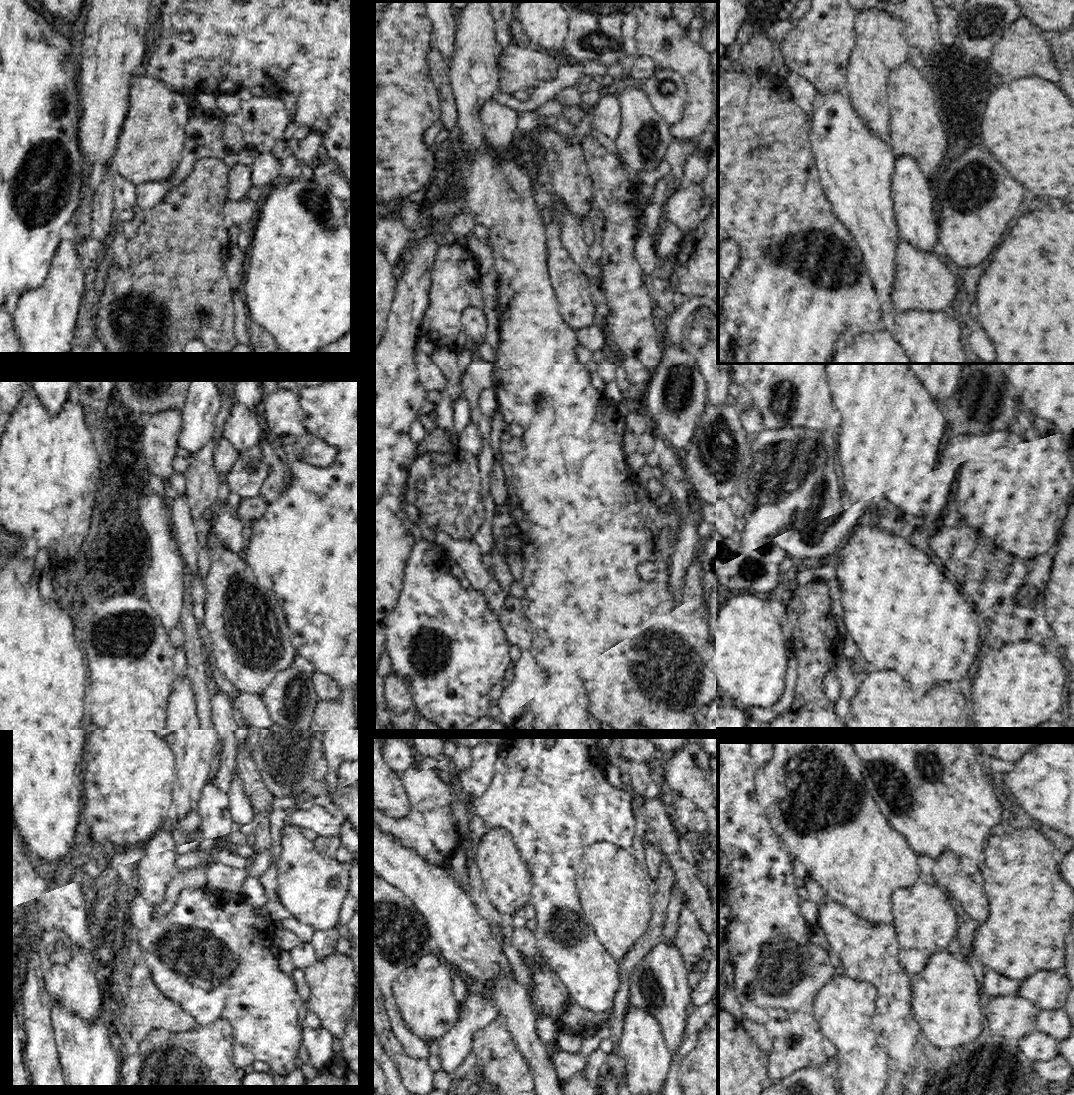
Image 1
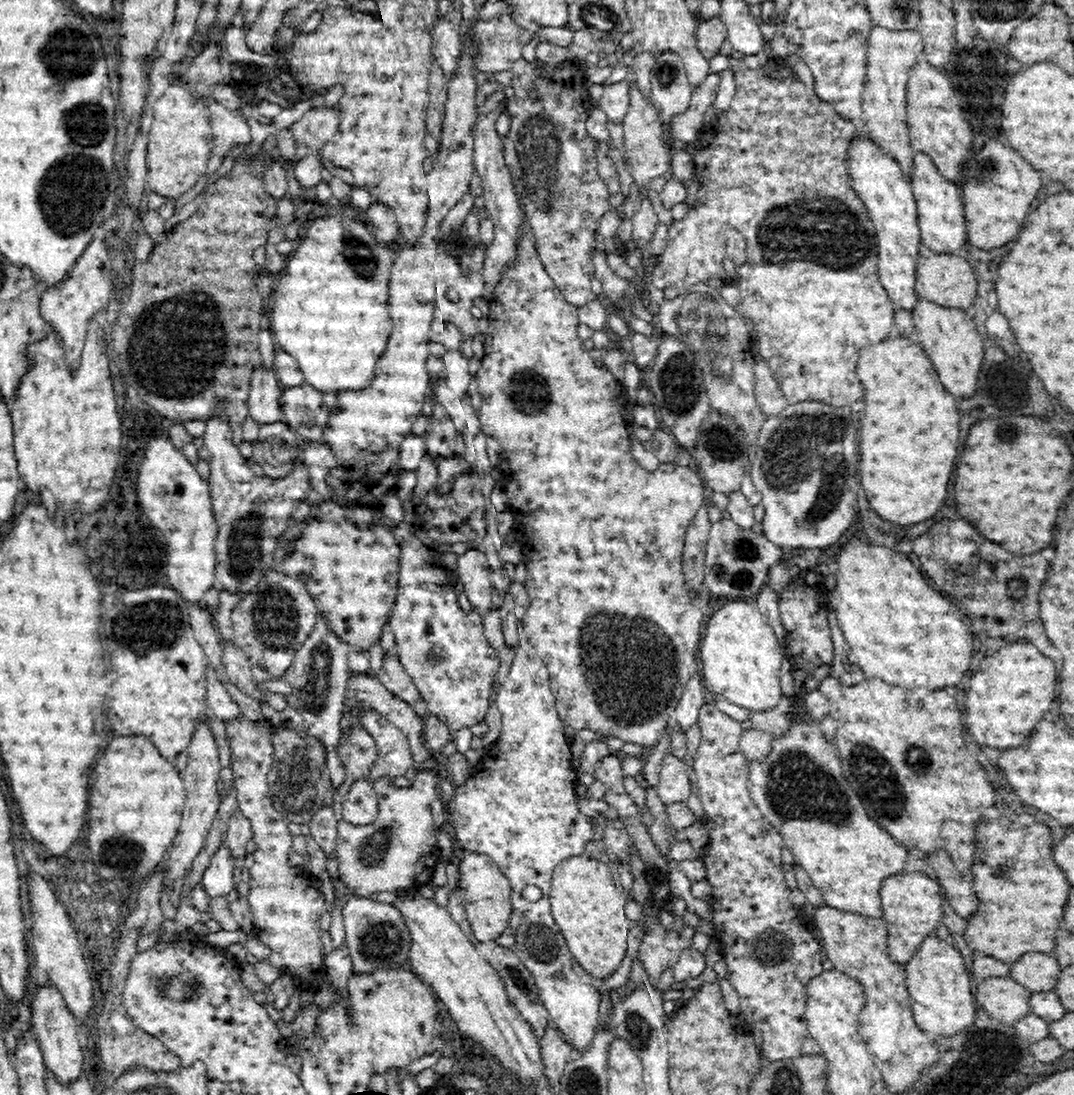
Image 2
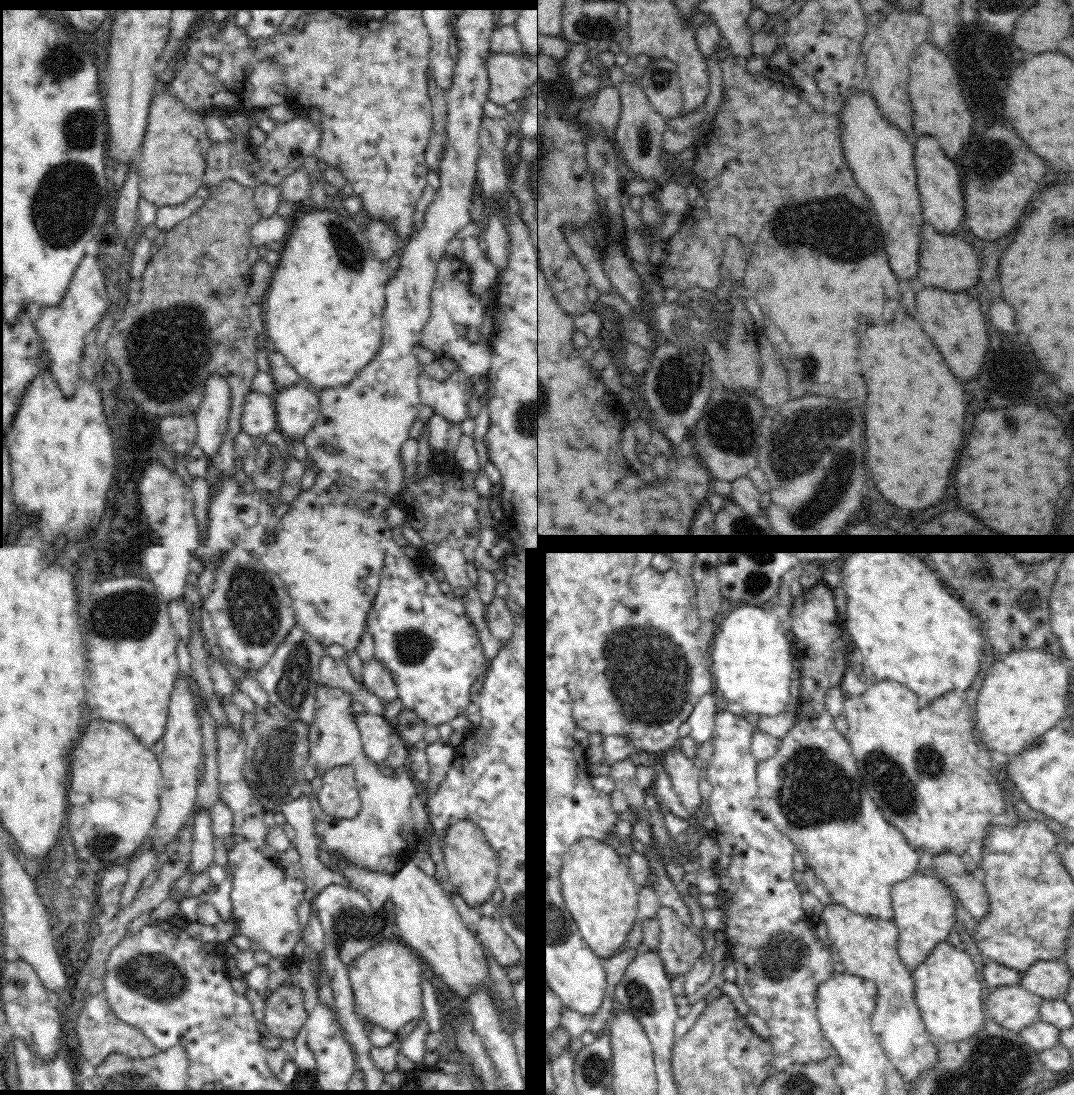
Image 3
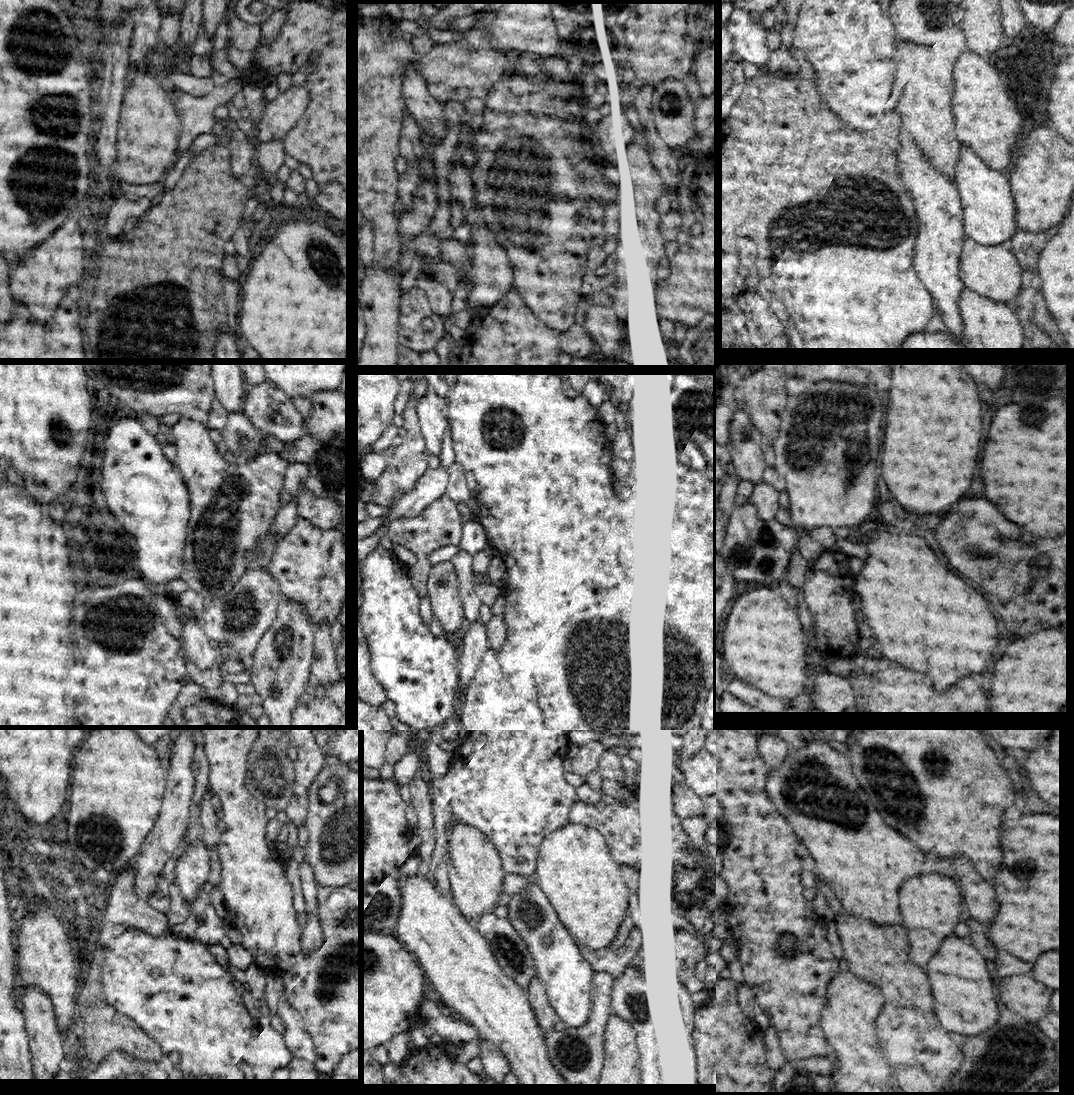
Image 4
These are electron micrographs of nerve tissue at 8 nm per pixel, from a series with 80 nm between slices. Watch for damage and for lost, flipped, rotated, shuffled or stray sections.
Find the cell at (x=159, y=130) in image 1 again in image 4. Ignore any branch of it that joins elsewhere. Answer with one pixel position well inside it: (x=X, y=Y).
(x=149, y=134)

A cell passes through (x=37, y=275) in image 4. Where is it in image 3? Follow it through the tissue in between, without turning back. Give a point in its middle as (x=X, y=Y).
(x=64, y=328)

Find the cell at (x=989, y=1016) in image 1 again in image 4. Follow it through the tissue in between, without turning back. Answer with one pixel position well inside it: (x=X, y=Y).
(x=1021, y=995)

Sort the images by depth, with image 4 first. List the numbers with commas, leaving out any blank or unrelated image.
4, 2, 3, 1

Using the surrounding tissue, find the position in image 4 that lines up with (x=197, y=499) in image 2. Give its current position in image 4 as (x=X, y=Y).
(x=165, y=491)

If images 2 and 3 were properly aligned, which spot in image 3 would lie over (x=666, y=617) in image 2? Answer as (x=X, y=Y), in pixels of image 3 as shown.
(x=682, y=626)

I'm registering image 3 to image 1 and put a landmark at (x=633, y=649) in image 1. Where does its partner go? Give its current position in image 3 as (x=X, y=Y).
(x=614, y=654)

